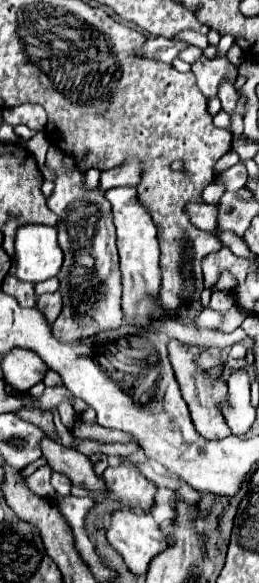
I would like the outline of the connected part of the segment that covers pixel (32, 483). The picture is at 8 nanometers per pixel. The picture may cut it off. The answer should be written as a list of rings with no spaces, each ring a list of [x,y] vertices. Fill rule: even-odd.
[[[43,465],[33,475],[29,475],[25,479],[25,485],[29,487],[29,491],[33,491],[35,495],[39,495],[43,499],[55,499],[57,493],[53,493],[53,487],[51,487],[49,479],[51,479],[51,469],[47,465]]]

